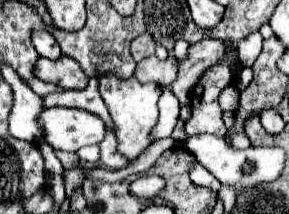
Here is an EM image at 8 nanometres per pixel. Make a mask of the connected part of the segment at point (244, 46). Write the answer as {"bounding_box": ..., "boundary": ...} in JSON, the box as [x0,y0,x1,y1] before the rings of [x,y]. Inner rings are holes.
{"bounding_box":[237,32,263,66],"boundary":[[[253,32],[249,36],[245,36],[239,44],[237,44],[237,50],[239,50],[239,56],[241,56],[241,64],[243,66],[251,66],[257,56],[261,54],[261,44],[263,44],[263,38],[259,32]]]}

